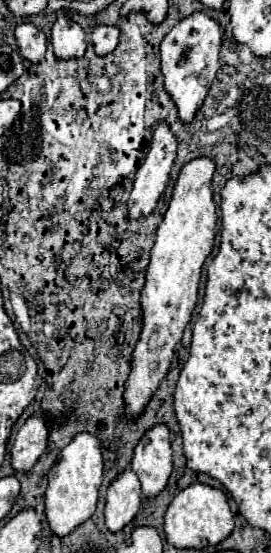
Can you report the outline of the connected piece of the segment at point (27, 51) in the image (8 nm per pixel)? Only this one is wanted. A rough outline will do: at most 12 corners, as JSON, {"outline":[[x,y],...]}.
{"outline":[[30,21],[16,25],[16,43],[30,63],[46,53],[46,35]]}

